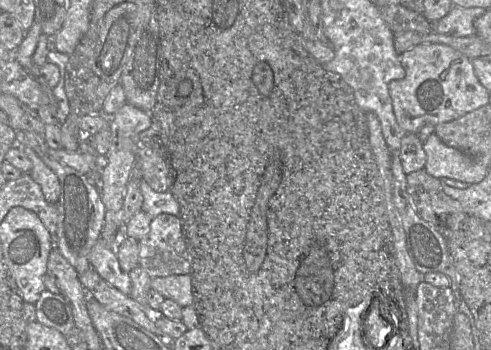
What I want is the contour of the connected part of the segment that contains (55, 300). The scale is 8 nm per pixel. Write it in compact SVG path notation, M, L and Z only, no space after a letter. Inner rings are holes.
M44 290L35 303L37 321L67 334L75 327L72 306L63 294Z

